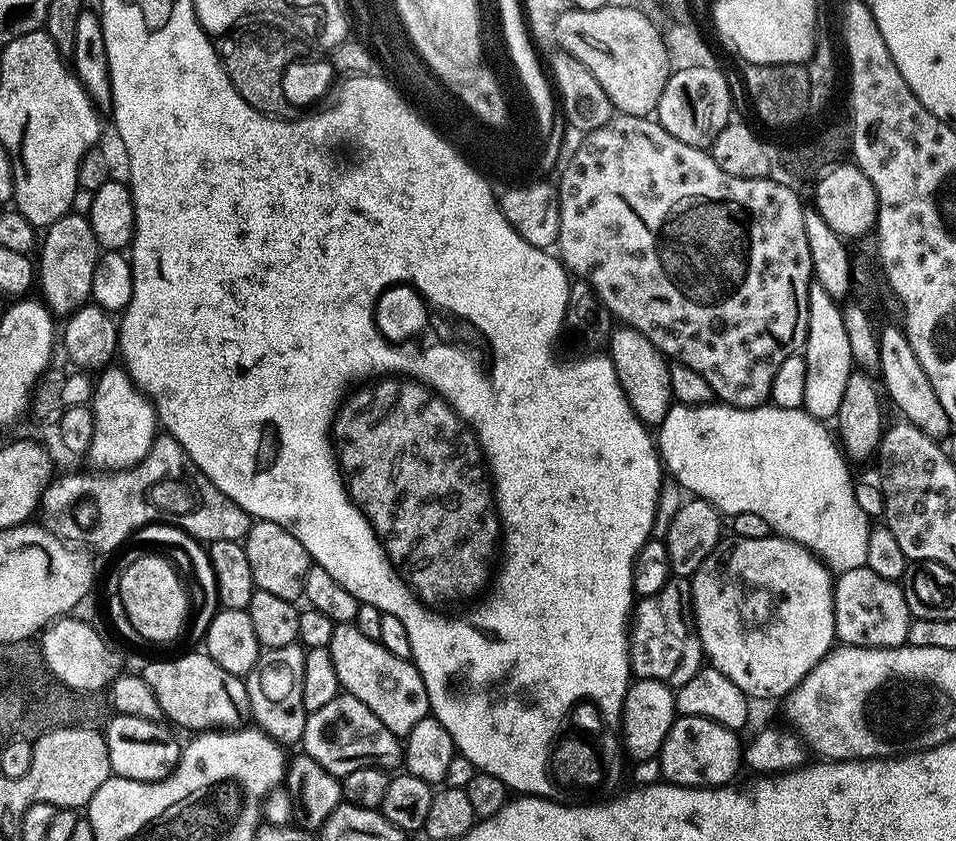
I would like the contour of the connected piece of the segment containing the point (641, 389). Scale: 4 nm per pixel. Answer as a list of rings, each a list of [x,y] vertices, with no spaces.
[[[627,326],[613,327],[607,346],[612,365],[618,374],[618,382],[630,406],[644,424],[659,426],[674,403],[670,390],[669,361],[664,353],[656,349],[646,334]]]

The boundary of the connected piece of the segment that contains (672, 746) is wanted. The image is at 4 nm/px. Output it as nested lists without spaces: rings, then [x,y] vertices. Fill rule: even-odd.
[[[681,715],[672,724],[670,734],[662,746],[658,757],[663,779],[670,784],[676,784],[680,788],[719,788],[733,783],[736,771],[742,768],[742,740],[735,731],[724,728],[713,720],[706,720],[701,716]]]

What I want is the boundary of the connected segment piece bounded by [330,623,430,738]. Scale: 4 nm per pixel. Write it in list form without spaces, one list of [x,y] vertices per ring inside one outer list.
[[[355,623],[336,625],[330,651],[341,689],[347,695],[358,698],[358,702],[370,706],[390,734],[407,738],[410,730],[414,730],[414,726],[430,714],[426,686],[415,664],[390,654],[390,650],[386,650],[379,640],[366,638]]]

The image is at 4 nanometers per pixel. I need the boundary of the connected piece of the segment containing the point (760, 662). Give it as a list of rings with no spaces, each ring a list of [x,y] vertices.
[[[785,536],[746,538],[736,540],[733,545],[721,568],[699,568],[690,580],[690,604],[696,607],[694,628],[703,655],[709,656],[715,668],[753,701],[787,697],[837,643],[833,573],[816,553]]]

